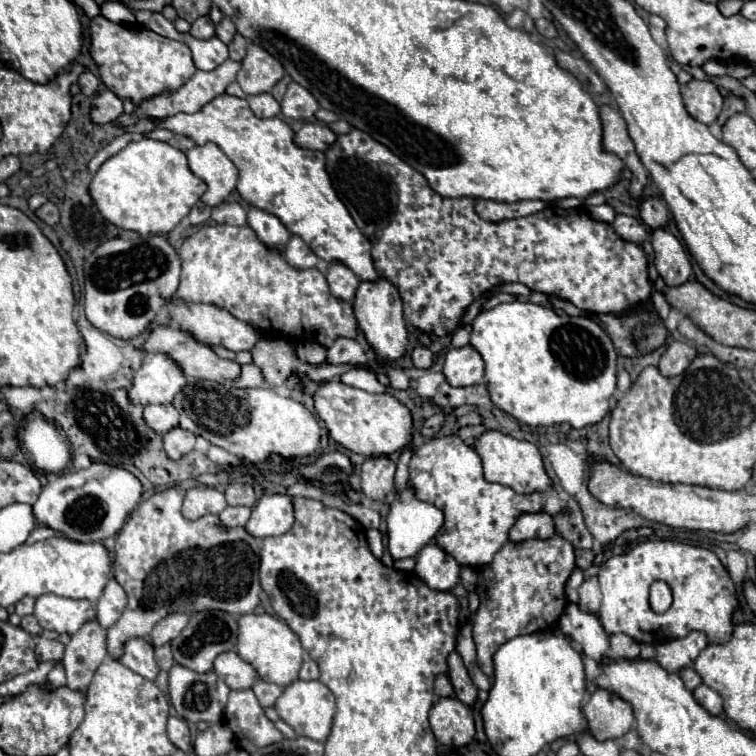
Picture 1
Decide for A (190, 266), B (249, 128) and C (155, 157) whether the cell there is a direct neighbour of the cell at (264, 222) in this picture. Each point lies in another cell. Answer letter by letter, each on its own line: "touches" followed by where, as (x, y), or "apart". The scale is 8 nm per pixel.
A: touches (262, 240)
B: touches (272, 214)
C: apart

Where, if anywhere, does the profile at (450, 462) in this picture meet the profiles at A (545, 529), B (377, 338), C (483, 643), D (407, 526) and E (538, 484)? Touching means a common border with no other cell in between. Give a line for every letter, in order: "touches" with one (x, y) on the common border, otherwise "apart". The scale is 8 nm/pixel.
A: touches (517, 517)
B: apart
C: touches (493, 555)
D: touches (432, 505)
E: touches (499, 482)

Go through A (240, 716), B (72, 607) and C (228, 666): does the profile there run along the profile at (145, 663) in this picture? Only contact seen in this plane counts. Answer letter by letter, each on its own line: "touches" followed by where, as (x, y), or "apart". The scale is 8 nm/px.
A: apart
B: apart
C: apart

